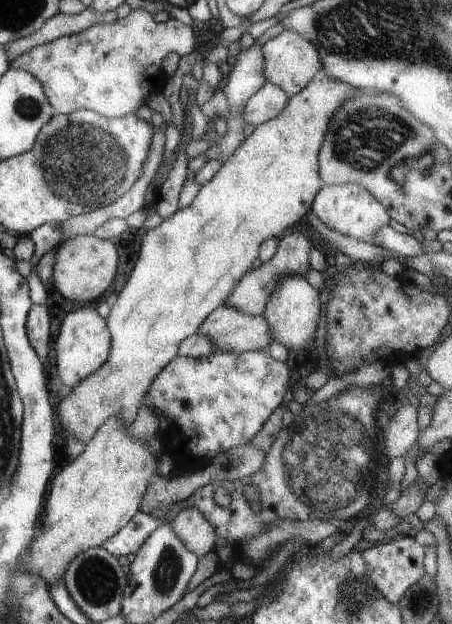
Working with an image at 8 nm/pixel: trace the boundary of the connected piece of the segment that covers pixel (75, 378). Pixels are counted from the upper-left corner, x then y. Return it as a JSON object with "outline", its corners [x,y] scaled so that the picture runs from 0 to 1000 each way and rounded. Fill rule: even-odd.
{"outline":[[[181,492],[168,498],[155,498],[146,505],[133,527],[133,537],[124,543],[124,563],[128,566],[128,604],[137,617],[164,622],[179,615],[190,604],[215,598],[217,591],[239,579],[248,540],[239,530],[232,511],[221,508],[208,492]]]}

